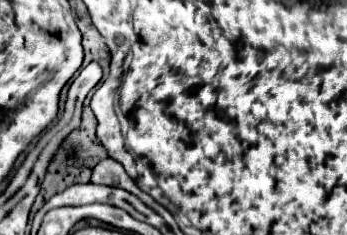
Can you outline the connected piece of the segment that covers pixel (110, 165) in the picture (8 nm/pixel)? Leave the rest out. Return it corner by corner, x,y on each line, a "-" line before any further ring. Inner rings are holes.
107,157
107,159
103,159
101,163
95,165
93,175
91,175
91,181
93,181
93,183
101,183
101,185
111,185
111,187
125,189
125,191
137,195
137,197
147,205
149,195
143,193
143,191
135,185
135,181
125,173
123,165
117,163
117,161
111,159
111,157

